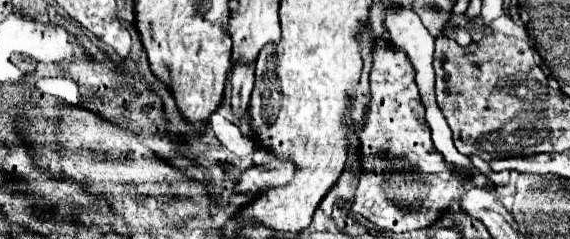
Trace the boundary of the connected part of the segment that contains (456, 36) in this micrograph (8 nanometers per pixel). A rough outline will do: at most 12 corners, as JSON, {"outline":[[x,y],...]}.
{"outline":[[451,26],[443,30],[447,38],[453,38],[463,48],[473,42],[469,32]]}

